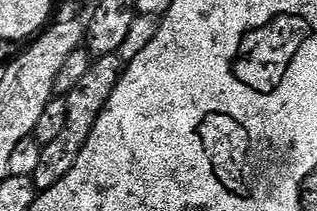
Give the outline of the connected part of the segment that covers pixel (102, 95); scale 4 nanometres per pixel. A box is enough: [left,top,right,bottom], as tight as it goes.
[31,54,126,192]

